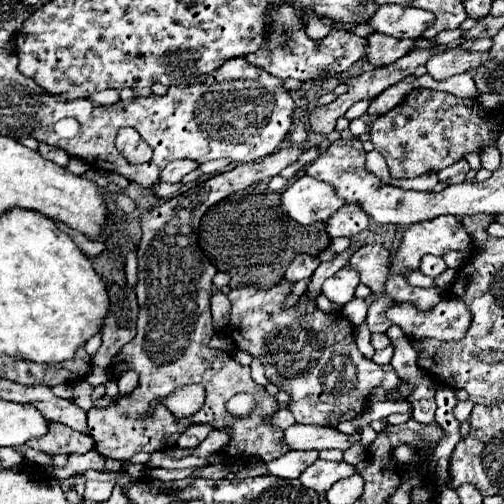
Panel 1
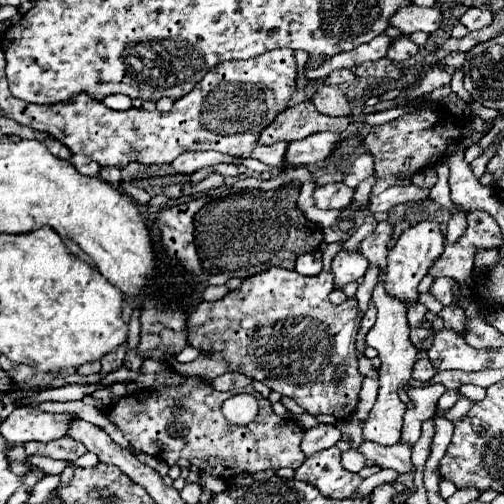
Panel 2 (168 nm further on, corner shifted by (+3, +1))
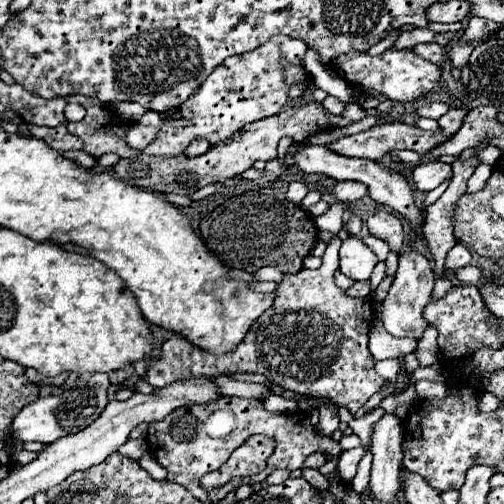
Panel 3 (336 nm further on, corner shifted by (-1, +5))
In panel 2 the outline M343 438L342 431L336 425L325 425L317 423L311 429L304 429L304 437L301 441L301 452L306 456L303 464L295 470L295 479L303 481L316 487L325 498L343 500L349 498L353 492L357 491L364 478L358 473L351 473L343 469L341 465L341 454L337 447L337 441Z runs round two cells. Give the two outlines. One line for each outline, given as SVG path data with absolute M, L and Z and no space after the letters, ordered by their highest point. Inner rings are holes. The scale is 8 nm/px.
M317 423L311 429L304 429L304 437L300 444L301 452L306 457L315 455L318 451L334 447L341 438L343 438L342 431L336 425Z
M335 446L306 457L295 470L294 478L313 485L325 498L336 500L349 498L364 479L343 469L340 451Z

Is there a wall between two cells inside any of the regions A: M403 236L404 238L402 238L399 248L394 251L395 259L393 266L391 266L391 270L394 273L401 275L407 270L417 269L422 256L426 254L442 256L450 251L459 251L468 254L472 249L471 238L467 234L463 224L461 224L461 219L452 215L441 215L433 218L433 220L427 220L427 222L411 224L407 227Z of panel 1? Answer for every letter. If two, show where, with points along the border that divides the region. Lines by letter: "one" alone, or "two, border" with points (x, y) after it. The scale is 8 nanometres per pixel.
A: one

